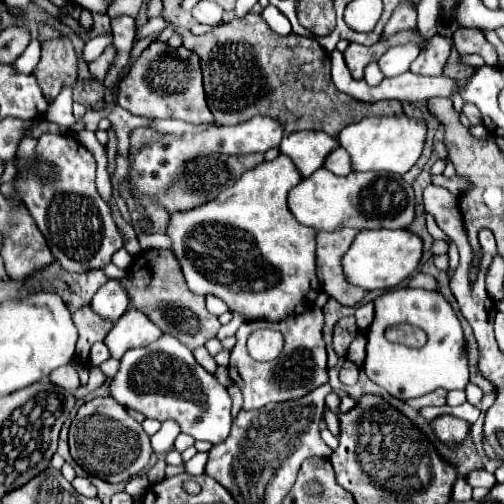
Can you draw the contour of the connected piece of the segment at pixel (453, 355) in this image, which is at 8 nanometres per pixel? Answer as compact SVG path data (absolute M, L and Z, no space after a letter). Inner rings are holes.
M395 288L389 290L381 296L375 298L375 320L369 326L369 334L367 334L367 360L365 360L365 372L369 376L371 382L379 384L381 388L385 388L389 394L401 398L401 400L409 400L409 398L417 398L423 396L427 392L433 392L437 388L443 390L465 390L467 382L469 382L469 362L465 356L465 338L463 338L463 328L453 312L453 308L449 306L449 302L439 294L439 292L431 292L431 290L413 290L413 288ZM391 324L413 324L419 326L425 334L427 334L427 344L421 348L407 348L401 344L391 344L385 340L385 328Z

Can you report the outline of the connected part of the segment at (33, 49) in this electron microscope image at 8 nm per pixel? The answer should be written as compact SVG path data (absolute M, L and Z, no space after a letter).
M33 40L33 42L27 46L27 50L25 50L13 64L15 64L17 70L21 70L21 72L33 72L35 66L37 66L37 62L39 62L39 56L41 56L41 46L39 46L37 40Z

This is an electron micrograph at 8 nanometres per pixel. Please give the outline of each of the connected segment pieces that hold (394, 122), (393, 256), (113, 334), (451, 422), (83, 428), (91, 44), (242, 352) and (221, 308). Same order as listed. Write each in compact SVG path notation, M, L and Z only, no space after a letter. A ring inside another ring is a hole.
M405 114L369 116L357 124L349 124L339 132L339 144L349 152L355 170L387 170L405 174L421 156L427 138L427 122Z
M365 230L361 232L347 254L343 256L343 270L347 280L365 290L389 290L409 278L423 254L423 240L409 230Z
M129 308L107 334L105 344L111 350L113 358L121 358L131 348L143 348L155 342L161 336L161 330L137 308Z
M439 416L433 420L435 436L449 446L455 446L457 442L465 440L469 434L469 428L471 428L469 422L455 416Z
M111 396L95 398L85 402L69 430L69 446L71 458L91 476L97 476L105 482L127 482L141 474L149 464L153 448L149 444L149 436L141 428L141 424L131 418L117 400Z
M103 34L103 36L95 36L95 38L91 38L87 44L85 44L85 48L83 48L83 60L87 62L87 64L91 64L109 44L113 42L113 38L109 36L109 34Z
M313 306L309 310L305 310L299 316L293 318L285 318L281 322L265 322L265 320L253 320L253 322L245 322L239 330L237 330L237 344L231 350L231 362L229 362L229 378L241 388L245 404L245 410L253 410L253 408L263 408L265 404L271 402L287 402L287 400L297 400L303 398L305 394L309 394L311 390L315 390L317 386L325 384L327 378L327 352L325 352L325 342L321 336L321 328L323 328L323 312L319 306ZM257 328L273 328L283 332L285 336L285 348L281 358L277 358L275 362L255 362L249 352L247 352L247 338L253 330Z
M207 296L207 310L209 310L211 314L215 314L215 316L221 316L221 314L227 312L229 308L225 306L225 302L223 302L221 298L217 298L217 296Z

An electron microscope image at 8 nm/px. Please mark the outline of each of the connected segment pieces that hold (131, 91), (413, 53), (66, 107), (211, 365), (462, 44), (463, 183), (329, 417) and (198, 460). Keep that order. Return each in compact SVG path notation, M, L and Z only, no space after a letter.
M151 42L133 64L131 72L119 86L117 104L131 114L145 118L177 118L191 124L213 122L213 114L207 108L201 80L201 66L197 54L187 48L171 52L165 42Z
M407 42L403 46L395 46L391 50L387 50L381 58L379 58L379 66L381 72L385 76L399 76L403 72L409 70L411 62L419 56L419 48L415 42Z
M63 88L61 94L49 104L49 110L47 110L45 118L49 122L55 122L55 124L65 126L65 128L75 126L77 120L75 120L73 112L71 112L71 104L73 104L73 100L71 100L71 88Z
M205 346L197 348L197 350L193 352L193 356L195 356L195 360L197 360L197 362L207 370L207 372L215 374L215 370L217 370L217 362L213 360L213 356L207 352L207 348L205 348Z
M459 28L453 36L455 48L459 54L481 54L487 66L495 66L498 54L492 44L489 44L481 30L477 28Z
M441 174L441 176L433 176L433 178L431 178L431 182L433 182L433 184L437 184L437 186L441 186L441 188L447 188L447 190L449 190L449 192L453 192L455 196L461 196L461 194L465 192L465 188L469 186L469 184L467 184L467 180L465 180L465 178L461 178L461 176L445 178L443 174Z
M329 408L323 412L323 420L327 424L327 430L333 434L333 436L339 436L339 418L335 412L331 412Z
M199 452L199 454L195 454L189 462L185 462L187 474L191 474L191 476L203 474L203 472L205 472L205 464L207 464L207 452Z

